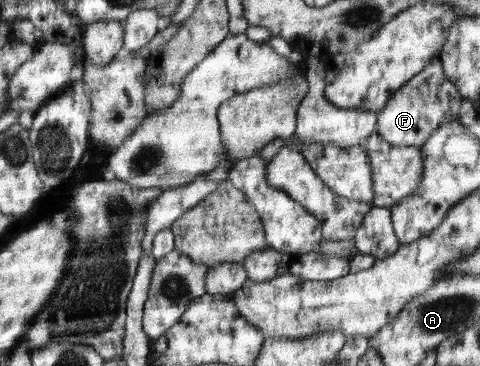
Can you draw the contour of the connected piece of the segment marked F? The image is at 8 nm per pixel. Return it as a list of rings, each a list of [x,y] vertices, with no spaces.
[[[438,54],[413,78],[404,82],[376,113],[375,133],[392,146],[420,147],[439,125],[456,118],[462,96],[443,74]]]

